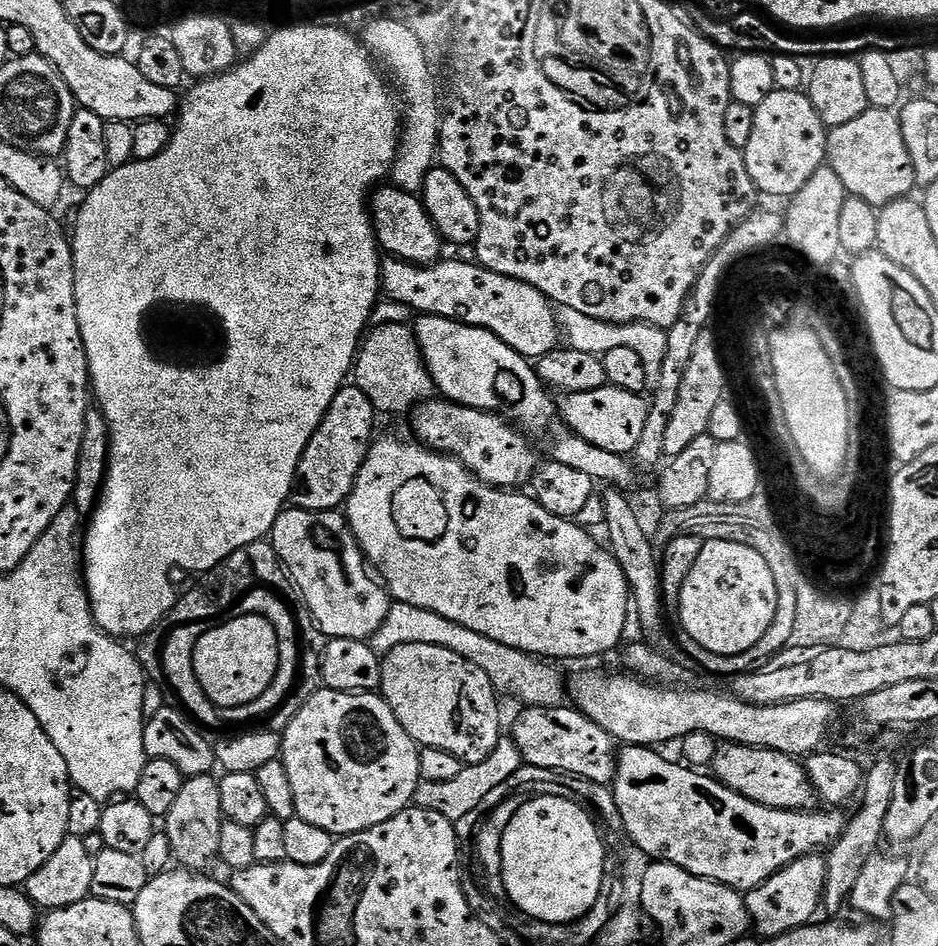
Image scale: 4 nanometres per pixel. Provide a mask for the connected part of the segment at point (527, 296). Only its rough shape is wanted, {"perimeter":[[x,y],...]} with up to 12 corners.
{"perimeter":[[388,258],[383,295],[484,327],[523,354],[561,343],[534,286],[468,260]]}

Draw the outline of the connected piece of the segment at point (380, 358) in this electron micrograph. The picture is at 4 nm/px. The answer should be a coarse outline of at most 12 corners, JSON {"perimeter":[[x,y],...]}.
{"perimeter":[[409,325],[363,337],[354,384],[381,413],[433,394]]}

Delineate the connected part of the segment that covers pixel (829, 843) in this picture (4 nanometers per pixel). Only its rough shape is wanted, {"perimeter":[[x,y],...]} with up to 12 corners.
{"perimeter":[[621,747],[610,788],[653,861],[747,894],[831,849],[843,811],[787,812]]}

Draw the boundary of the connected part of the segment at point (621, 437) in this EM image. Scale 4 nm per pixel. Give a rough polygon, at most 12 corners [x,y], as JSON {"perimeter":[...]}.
{"perimeter":[[605,386],[569,391],[558,412],[607,452],[630,454],[649,401]]}

